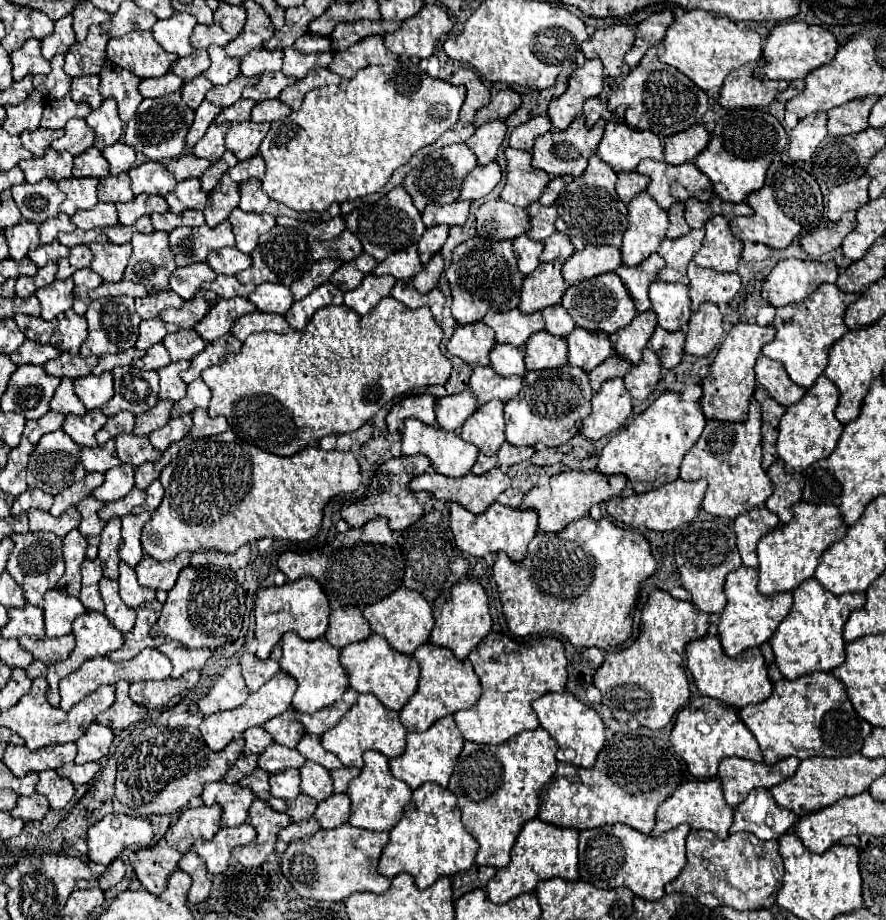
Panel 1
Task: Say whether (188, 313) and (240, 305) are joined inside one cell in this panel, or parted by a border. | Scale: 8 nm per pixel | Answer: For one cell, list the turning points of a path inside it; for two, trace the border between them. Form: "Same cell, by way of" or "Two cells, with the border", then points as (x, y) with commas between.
Two cells, with the border (194, 329), (195, 324), (198, 324), (199, 320), (202, 320), (209, 313), (218, 297)

